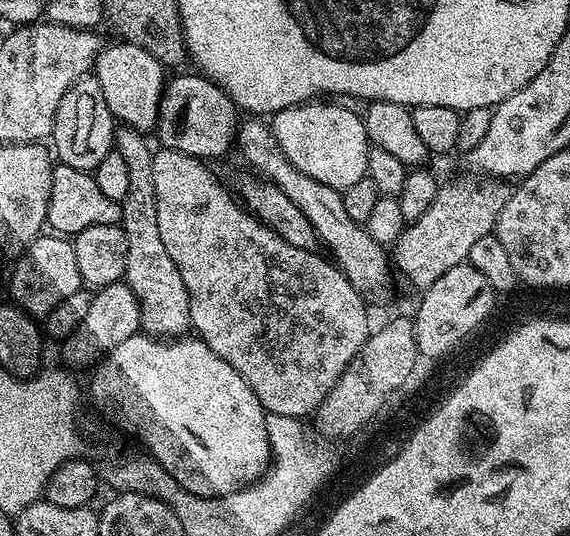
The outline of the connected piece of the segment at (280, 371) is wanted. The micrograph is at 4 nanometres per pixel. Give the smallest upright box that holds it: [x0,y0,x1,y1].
[152,148,370,419]

